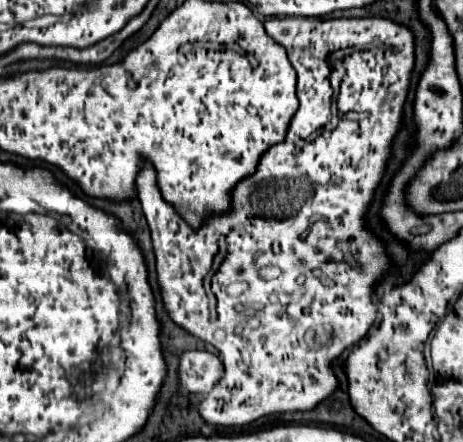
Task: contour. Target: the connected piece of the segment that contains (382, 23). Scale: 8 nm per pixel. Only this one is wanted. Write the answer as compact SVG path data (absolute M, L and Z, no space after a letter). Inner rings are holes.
M369 16L369 18L331 18L331 20L311 20L311 18L269 18L265 20L265 30L267 34L281 46L285 46L287 50L287 56L293 64L293 68L297 70L297 98L301 102L301 108L297 110L297 114L293 116L291 120L291 126L289 126L289 132L287 132L287 138L285 142L273 146L269 152L271 152L271 160L269 160L269 152L261 158L259 162L259 168L253 176L249 176L247 180L241 180L235 190L233 190L233 210L223 214L223 216L217 216L213 220L209 220L201 230L193 232L193 228L175 212L175 208L171 208L171 204L167 204L163 198L161 198L161 192L157 188L157 182L155 182L155 170L151 166L143 166L143 170L139 172L137 176L137 190L139 190L139 200L141 200L141 206L143 206L143 214L147 218L147 224L149 224L149 230L151 230L151 240L153 240L153 252L155 252L155 268L157 268L157 282L159 282L159 290L161 290L161 300L163 300L163 308L167 310L169 318L181 326L183 330L187 330L189 334L201 338L203 342L215 346L219 350L219 356L221 360L207 352L207 350L187 350L179 356L179 370L177 370L177 380L179 380L179 390L177 394L169 400L169 412L177 412L177 410L186 409L189 406L189 400L187 396L189 394L201 394L205 390L209 390L217 380L219 382L213 386L213 390L203 398L203 402L200 401L197 404L199 406L199 414L203 416L205 422L209 424L219 424L219 426L243 426L243 424L249 424L261 416L267 416L267 414L277 414L277 412L295 412L295 410L311 410L315 408L321 400L329 398L335 390L337 390L337 378L335 374L331 372L331 360L337 358L343 350L347 350L349 346L353 346L357 340L361 340L367 330L373 326L373 320L375 320L375 314L377 314L377 298L374 296L374 286L379 284L379 278L381 274L385 274L389 270L389 258L385 256L386 244L378 239L373 232L368 228L364 216L368 211L371 203L374 200L375 189L379 186L381 179L384 176L387 160L391 154L391 138L397 134L399 130L399 124L401 124L401 114L403 114L403 104L405 104L405 98L407 98L407 88L409 88L409 78L411 78L411 70L413 70L413 62L415 62L415 56L413 56L413 34L401 26L401 24L395 24L387 18L377 18L377 16ZM343 48L355 48L355 52L351 56L347 56L343 62L345 62L345 68L347 68L347 74L345 74L345 80L343 80L343 88L341 88L341 94L339 94L339 114L341 114L341 120L339 120L339 126L335 130L329 130L327 128L327 122L331 118L331 84L329 84L329 74L331 74L331 68L327 66L327 56L335 50L343 50ZM327 226L334 226L336 228L342 228L341 232L348 235L349 241L353 241L350 244L350 250L352 250L352 256L359 263L359 271L355 268L349 267L349 271L345 274L345 266L348 267L347 262L344 261L343 253L336 255L332 260L324 260L322 255L313 247L313 244L317 244L321 238L325 238L325 232ZM261 266L277 266L281 270L281 274L275 278L275 280L261 280L259 278L259 268Z

